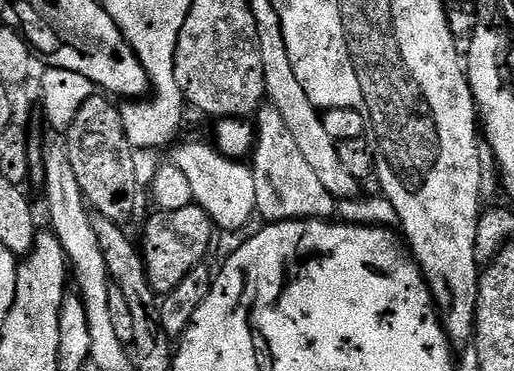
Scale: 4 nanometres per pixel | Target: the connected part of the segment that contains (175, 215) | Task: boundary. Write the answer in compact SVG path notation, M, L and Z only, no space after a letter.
M196 204L176 212L156 211L145 226L141 251L145 260L145 271L154 291L166 296L177 287L190 270L207 257L215 227L210 216Z

